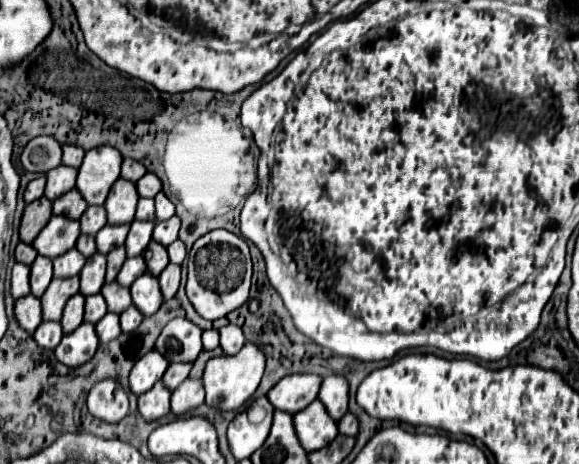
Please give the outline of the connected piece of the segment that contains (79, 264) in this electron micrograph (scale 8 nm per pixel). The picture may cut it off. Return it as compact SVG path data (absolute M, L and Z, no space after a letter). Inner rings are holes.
M71 248L69 252L57 256L53 260L53 272L55 272L55 278L69 278L69 276L77 276L81 272L81 268L85 266L85 256L77 250L77 248Z

